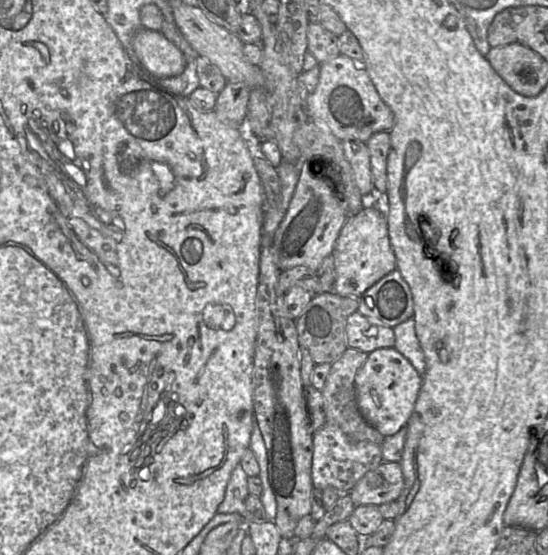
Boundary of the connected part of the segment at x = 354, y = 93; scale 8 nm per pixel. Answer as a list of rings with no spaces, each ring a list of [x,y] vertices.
[[[339,54],[335,58],[320,63],[319,81],[311,93],[304,91],[303,101],[309,115],[328,130],[340,141],[357,139],[366,142],[374,133],[390,131],[394,125],[394,115],[390,107],[382,100],[377,92],[368,72],[363,65],[357,64],[350,57]]]

